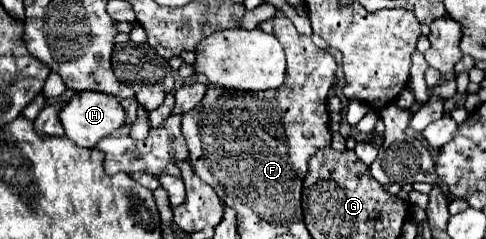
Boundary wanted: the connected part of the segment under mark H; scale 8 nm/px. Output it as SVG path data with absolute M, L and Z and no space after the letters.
M80 92L78 96L74 96L64 110L60 112L60 120L64 124L66 136L82 148L94 148L98 144L100 138L110 136L112 132L120 130L124 126L126 120L126 110L120 106L120 100L116 96L110 94L102 94L102 92Z

